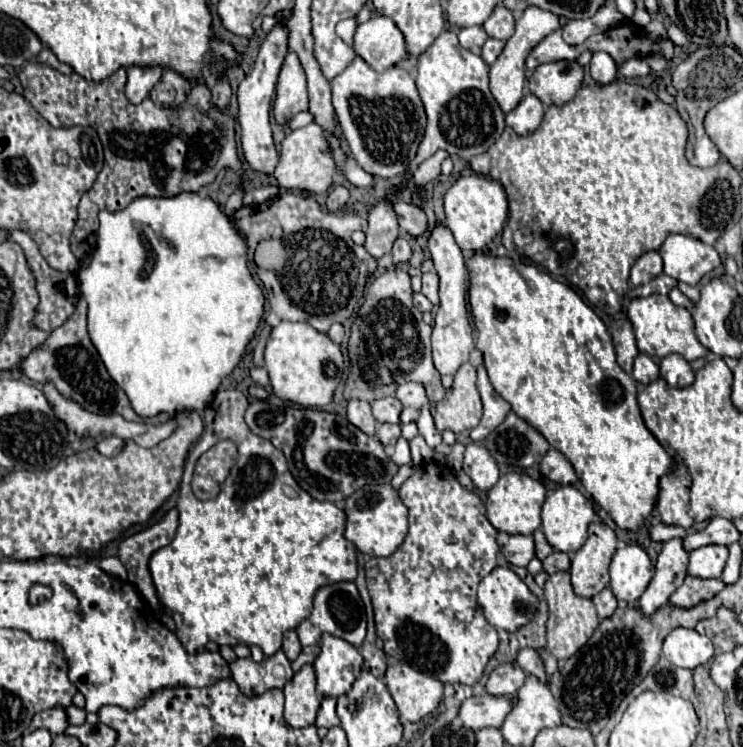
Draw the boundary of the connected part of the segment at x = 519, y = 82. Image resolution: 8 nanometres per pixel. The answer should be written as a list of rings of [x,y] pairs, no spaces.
[[[528,6],[522,12],[522,16],[516,20],[516,32],[506,42],[502,54],[490,68],[490,90],[504,112],[510,112],[512,108],[516,108],[524,96],[524,80],[526,80],[524,78],[524,70],[526,70],[524,60],[526,60],[526,56],[544,36],[548,36],[550,32],[554,32],[558,28],[560,28],[560,22],[558,22],[556,14],[550,14],[548,10],[542,10],[542,8],[532,8],[532,6]]]

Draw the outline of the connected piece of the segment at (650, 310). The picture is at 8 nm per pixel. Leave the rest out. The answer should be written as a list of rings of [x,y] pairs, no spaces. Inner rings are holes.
[[[650,294],[648,298],[636,298],[628,306],[628,318],[634,326],[636,342],[640,352],[646,352],[648,356],[666,358],[668,354],[682,354],[686,360],[696,360],[706,356],[706,348],[698,342],[694,334],[694,320],[686,308],[678,308],[670,302],[668,296],[662,294]]]

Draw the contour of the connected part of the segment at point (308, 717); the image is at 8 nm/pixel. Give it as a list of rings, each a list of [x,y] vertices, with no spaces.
[[[312,664],[302,666],[302,670],[298,670],[294,678],[286,682],[284,696],[286,696],[284,718],[289,726],[302,728],[314,724],[320,702],[316,698],[316,678]]]

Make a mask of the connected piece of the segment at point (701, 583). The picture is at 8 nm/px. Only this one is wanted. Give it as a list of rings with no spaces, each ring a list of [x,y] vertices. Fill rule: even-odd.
[[[688,576],[682,582],[682,586],[670,596],[670,606],[690,610],[690,608],[698,606],[700,602],[714,598],[718,592],[724,590],[724,586],[726,584],[722,580],[704,580],[704,578]]]

